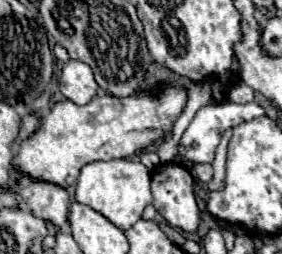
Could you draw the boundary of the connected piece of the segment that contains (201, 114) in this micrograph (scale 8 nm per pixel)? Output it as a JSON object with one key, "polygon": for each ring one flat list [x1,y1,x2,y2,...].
{"polygon":[[222,102,222,104,214,104,214,106,204,106,196,112,194,120,190,122,190,126,186,128,186,132,182,134,180,138,180,144,178,144,178,152,180,156,186,160,186,162,212,162,214,160,214,150,220,142,220,134,228,128,232,128,234,124,242,124,242,122,248,122,248,120,254,120,258,116,262,116,264,110,250,102,250,104,234,104,234,102]]}

